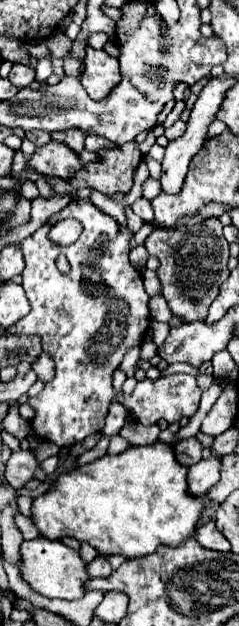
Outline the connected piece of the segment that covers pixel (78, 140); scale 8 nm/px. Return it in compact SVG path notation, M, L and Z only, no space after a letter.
M72 127L68 131L54 131L52 133L52 139L56 141L62 141L62 143L68 143L76 153L80 153L84 149L84 131L80 131L78 127Z

